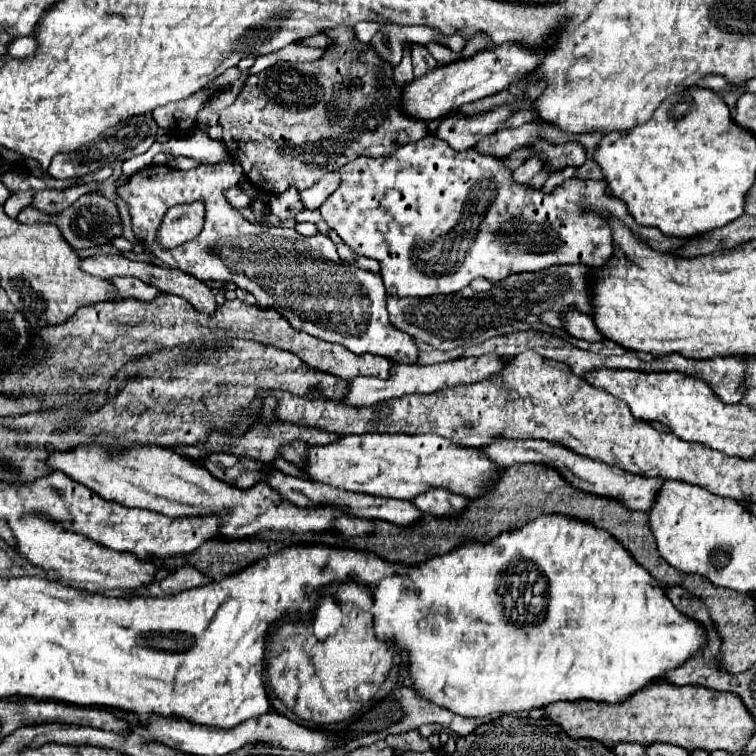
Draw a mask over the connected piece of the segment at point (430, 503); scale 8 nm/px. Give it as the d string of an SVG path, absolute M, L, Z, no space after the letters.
M433 487L433 489L417 495L411 503L417 505L417 509L421 509L423 513L433 513L435 517L457 513L465 507L465 499L461 495L451 493L445 487Z

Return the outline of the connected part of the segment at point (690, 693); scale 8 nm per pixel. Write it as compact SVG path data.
M659 681L629 697L629 701L609 705L601 701L559 701L545 707L547 715L569 733L569 737L589 737L611 747L617 741L649 745L655 741L693 749L723 749L741 755L755 735L755 719L745 703L733 693L721 693L705 687L673 685Z

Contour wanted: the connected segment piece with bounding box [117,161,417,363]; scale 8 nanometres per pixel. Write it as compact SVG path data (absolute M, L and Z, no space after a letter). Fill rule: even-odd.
M225 161L217 167L197 165L189 171L153 163L131 175L125 185L119 185L117 195L129 207L135 237L163 265L183 269L201 281L235 283L253 293L257 305L277 309L295 329L313 333L331 343L341 343L353 353L373 353L397 363L415 363L417 347L413 337L393 327L387 317L387 293L381 277L343 261L327 235L305 237L295 229L247 221L225 197L227 189L237 185L241 177L243 171L239 173L233 161ZM193 201L205 205L203 231L199 237L175 249L163 251L155 243L155 235L167 209L177 203Z

